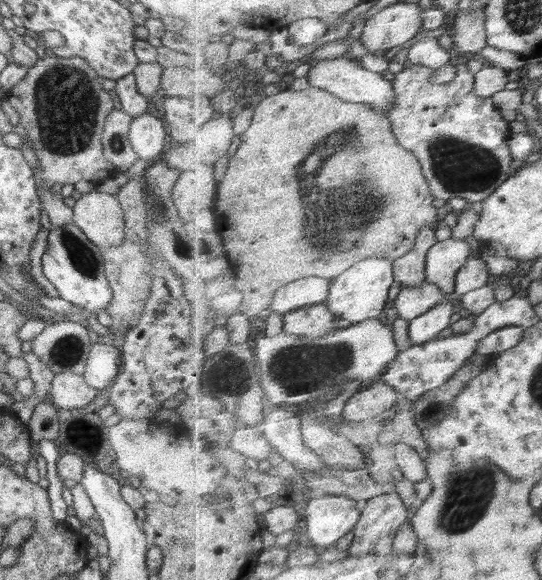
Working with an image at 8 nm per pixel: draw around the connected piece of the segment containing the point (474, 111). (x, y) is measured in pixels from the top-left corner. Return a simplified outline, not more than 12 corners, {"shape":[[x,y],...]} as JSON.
{"shape":[[412,64],[388,116],[433,195],[477,207],[512,177],[511,122],[475,73]]}

